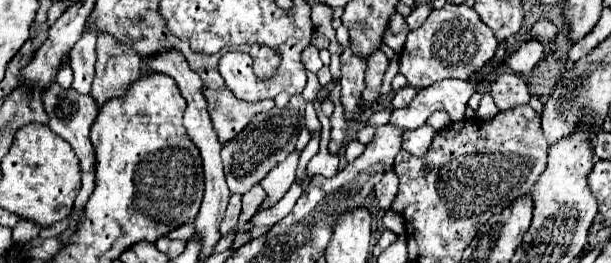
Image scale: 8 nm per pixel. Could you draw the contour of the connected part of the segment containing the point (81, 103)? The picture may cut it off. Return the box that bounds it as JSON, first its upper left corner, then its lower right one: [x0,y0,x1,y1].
[43,82,99,172]

